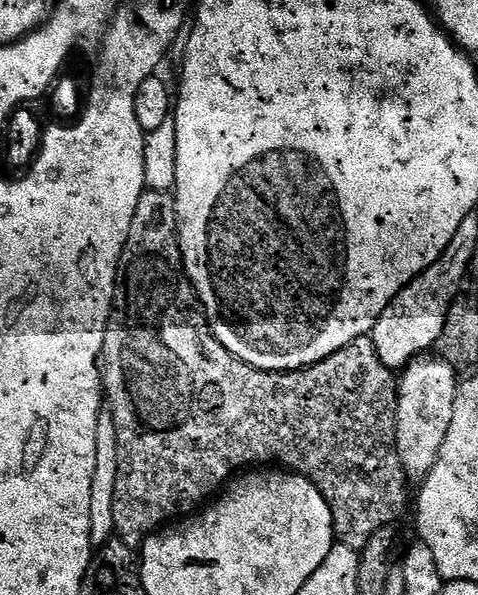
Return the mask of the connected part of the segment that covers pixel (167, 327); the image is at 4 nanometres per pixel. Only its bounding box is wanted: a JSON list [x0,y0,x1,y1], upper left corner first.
[98,190,412,553]

